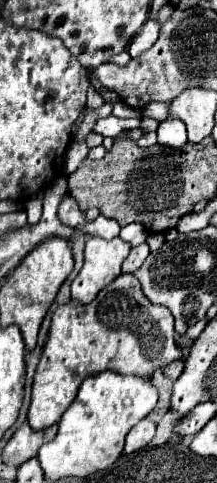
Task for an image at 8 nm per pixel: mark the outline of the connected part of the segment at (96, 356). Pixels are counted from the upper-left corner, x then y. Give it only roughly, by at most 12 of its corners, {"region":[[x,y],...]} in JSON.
{"region":[[72,303],[56,309],[28,423],[58,423],[102,371],[150,377],[188,353],[172,313],[146,305],[146,329]]}

